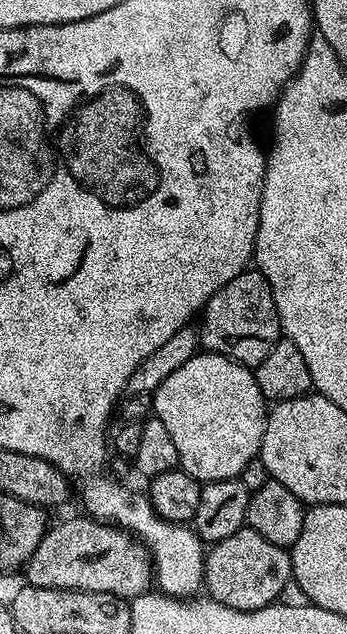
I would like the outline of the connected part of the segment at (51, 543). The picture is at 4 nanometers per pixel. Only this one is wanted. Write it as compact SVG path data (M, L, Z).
M80 518L65 519L58 527L50 526L46 530L23 568L28 586L111 593L126 601L132 601L154 586L153 560L140 539L111 523Z

